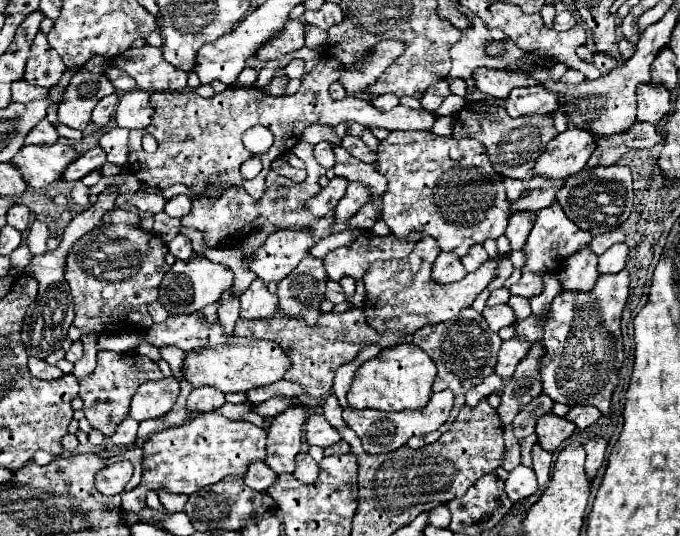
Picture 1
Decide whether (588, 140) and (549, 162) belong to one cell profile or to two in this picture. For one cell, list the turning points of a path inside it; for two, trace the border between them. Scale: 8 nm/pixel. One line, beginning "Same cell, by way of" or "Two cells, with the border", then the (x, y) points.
Same cell, by way of (569, 152)

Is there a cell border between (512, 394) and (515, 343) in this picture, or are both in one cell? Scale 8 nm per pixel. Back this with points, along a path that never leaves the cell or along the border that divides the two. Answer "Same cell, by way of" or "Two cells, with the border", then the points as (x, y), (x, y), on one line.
Two cells, with the border (505, 380), (511, 379), (519, 362), (522, 362), (523, 358), (527, 356), (532, 345)

